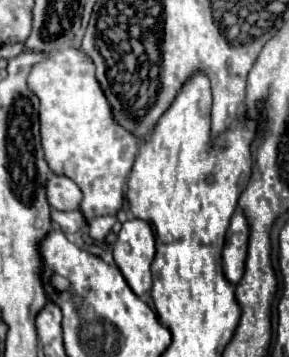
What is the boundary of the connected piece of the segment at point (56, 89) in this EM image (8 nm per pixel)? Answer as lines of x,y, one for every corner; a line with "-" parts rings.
72,47
56,51
48,59
32,67
28,87
40,99
40,135
48,167
56,175
70,177
80,187
80,191
84,193
80,211
86,219
98,215
116,215
122,209
124,183
138,153
138,143
132,135
126,135
126,131
122,131
118,123
114,123
114,117
110,115
110,105
106,103
106,97
102,95
102,89
94,79
94,67
90,67
90,59
86,59
80,49

